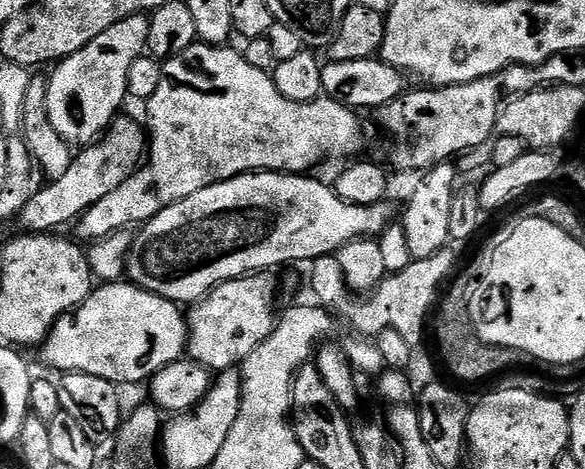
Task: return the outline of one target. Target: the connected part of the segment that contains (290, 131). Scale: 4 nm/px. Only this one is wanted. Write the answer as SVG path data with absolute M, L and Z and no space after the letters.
M196 40L189 48L185 48L185 52L181 52L177 56L166 59L163 62L161 84L157 84L157 92L153 92L153 96L146 99L145 102L145 106L147 106L147 122L145 121L145 126L149 131L149 149L146 151L145 161L134 174L129 176L129 180L125 180L125 184L121 184L121 188L116 188L114 192L109 192L109 196L105 196L105 200L97 200L97 204L93 204L84 214L79 215L73 229L75 229L76 234L74 237L80 243L90 244L98 238L108 238L111 234L118 234L131 228L127 226L138 228L153 216L160 214L165 208L169 208L173 204L193 196L193 192L201 192L201 188L209 188L218 182L224 182L242 174L254 174L256 172L282 172L284 174L306 175L308 172L314 171L311 169L318 162L325 161L326 158L343 158L346 154L355 154L362 148L363 126L359 123L360 115L352 110L351 107L335 102L332 98L326 96L312 102L285 100L285 96L281 96L281 92L277 92L277 84L268 71L261 68L253 68L253 64L249 64L249 60L245 60L238 49L231 49L230 45L210 46Z

